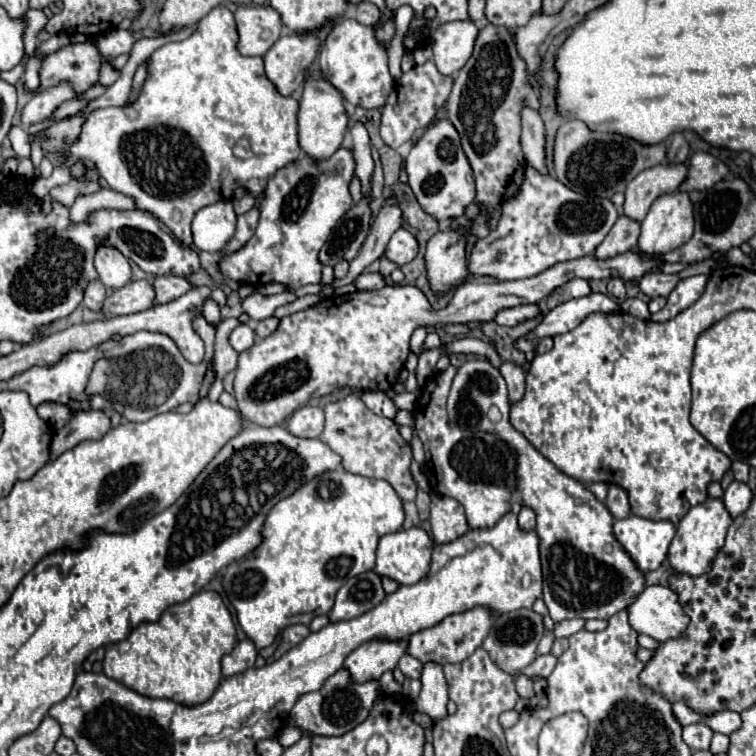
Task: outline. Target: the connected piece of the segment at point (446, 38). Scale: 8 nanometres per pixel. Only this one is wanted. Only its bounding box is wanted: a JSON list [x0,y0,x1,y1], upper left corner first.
[432,20,478,74]

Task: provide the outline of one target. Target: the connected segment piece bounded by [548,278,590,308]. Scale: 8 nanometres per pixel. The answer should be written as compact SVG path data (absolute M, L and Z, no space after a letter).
M574 278L574 280L568 280L566 284L562 284L560 288L556 288L548 300L548 306L554 308L570 298L580 298L580 296L586 296L590 292L590 286L586 280L582 278Z

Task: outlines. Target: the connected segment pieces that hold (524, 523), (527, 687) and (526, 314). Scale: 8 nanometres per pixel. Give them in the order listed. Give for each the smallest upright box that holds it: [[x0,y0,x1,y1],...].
[[518,506,536,530],[516,676,532,698],[494,306,540,326]]

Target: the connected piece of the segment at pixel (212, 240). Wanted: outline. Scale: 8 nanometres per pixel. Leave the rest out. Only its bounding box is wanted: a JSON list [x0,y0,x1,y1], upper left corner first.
[192,200,236,252]

